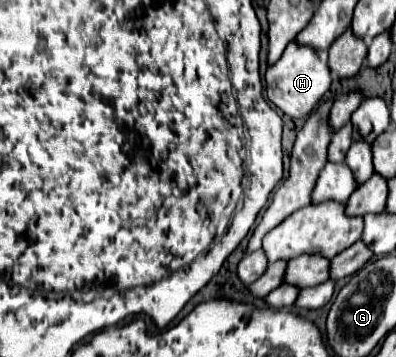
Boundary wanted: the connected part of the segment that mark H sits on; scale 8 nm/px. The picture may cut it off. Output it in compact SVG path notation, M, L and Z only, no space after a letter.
M291 42L277 64L267 68L265 74L267 82L267 96L269 100L287 116L291 118L307 118L311 110L317 106L317 102L323 98L323 94L331 86L331 72L327 68L327 58L323 54L315 52L313 48L303 48Z

